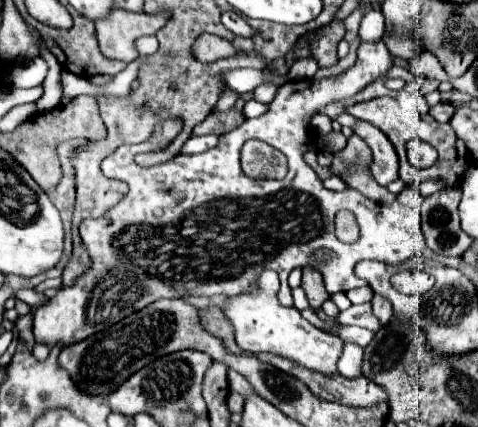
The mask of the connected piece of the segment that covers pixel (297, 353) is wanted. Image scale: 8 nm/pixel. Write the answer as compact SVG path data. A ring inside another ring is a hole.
M264 270L258 276L258 288L230 296L226 304L222 306L224 316L230 320L234 328L236 344L244 352L272 352L284 358L290 358L310 370L324 372L324 374L336 374L336 362L342 354L342 340L330 332L324 332L316 326L312 326L308 320L300 316L296 308L286 308L278 302L278 274L272 270Z

